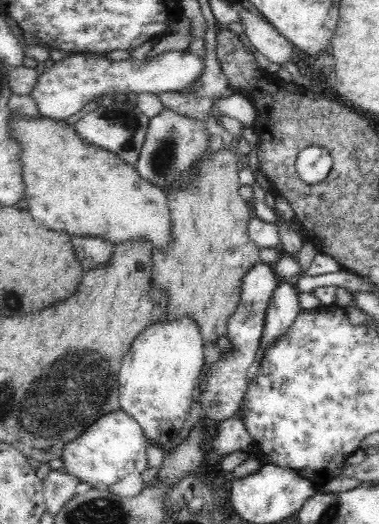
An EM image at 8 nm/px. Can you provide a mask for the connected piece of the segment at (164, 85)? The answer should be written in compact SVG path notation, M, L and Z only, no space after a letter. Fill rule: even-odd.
M188 50L165 52L149 59L127 59L123 62L111 62L101 55L82 55L76 53L56 62L51 70L38 77L33 87L32 96L41 111L41 115L50 120L66 120L73 116L77 110L89 104L93 98L101 94L117 94L117 92L149 92L163 94L163 92L183 91L191 87L193 80L201 75L204 61Z

